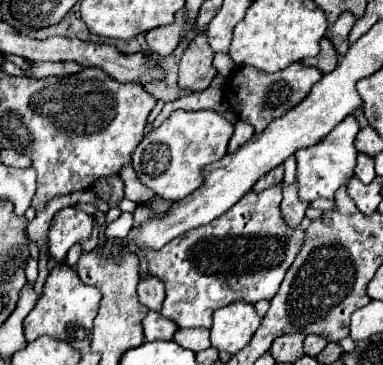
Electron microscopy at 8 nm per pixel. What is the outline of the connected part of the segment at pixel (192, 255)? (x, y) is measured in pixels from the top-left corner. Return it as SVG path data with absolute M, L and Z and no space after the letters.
M276 185L258 195L248 191L234 207L230 207L224 215L220 215L212 223L200 229L192 229L184 237L172 239L158 253L148 253L146 249L142 249L142 253L150 263L150 273L158 277L166 287L166 299L160 313L172 319L178 327L210 329L212 313L220 307L226 307L236 301L248 301L252 305L262 299L270 301L278 293L288 267L300 253L304 239L306 239L304 229L300 225L290 227L280 215L280 185Z

